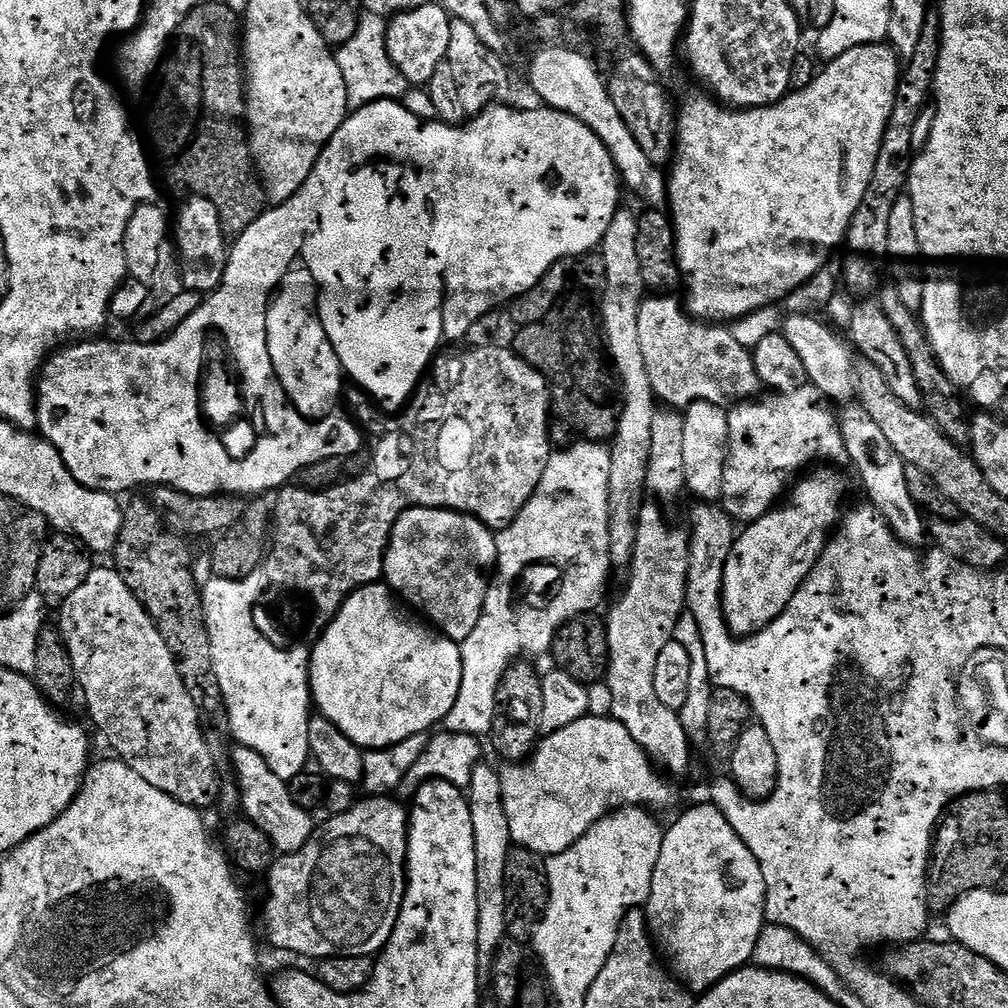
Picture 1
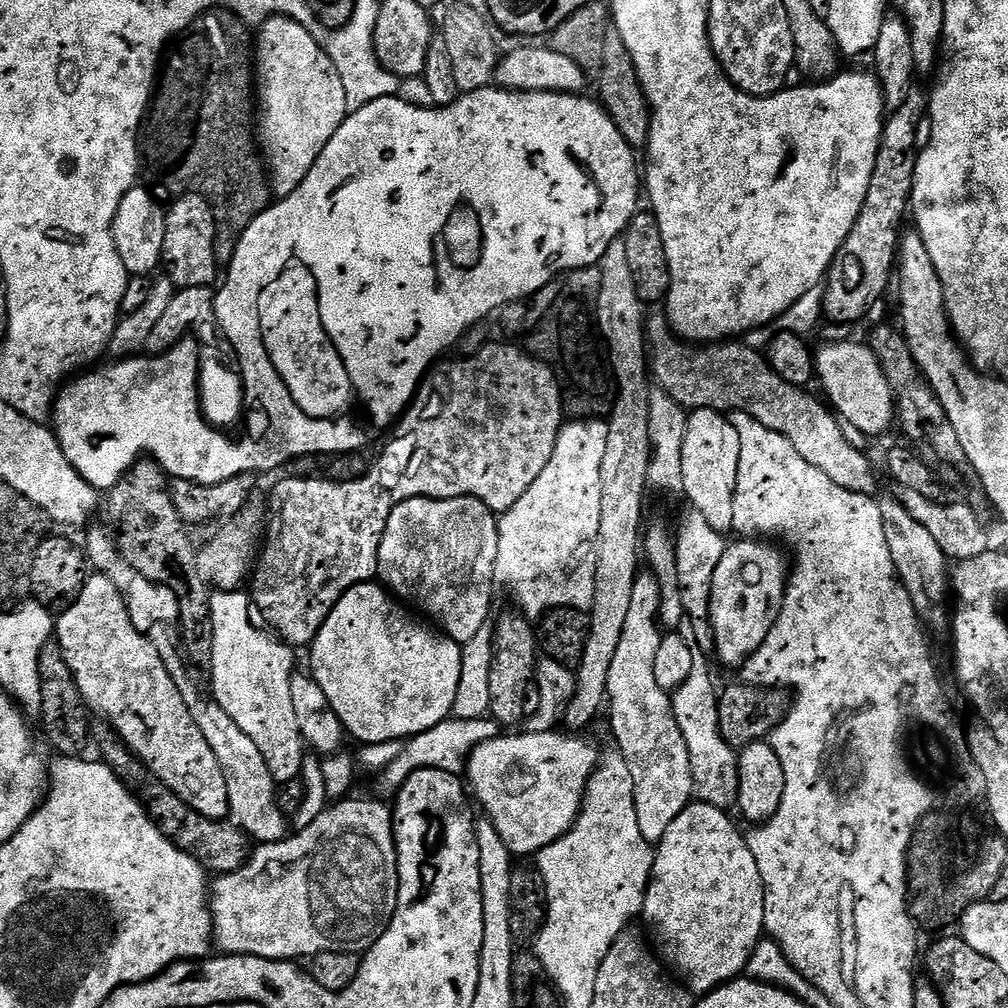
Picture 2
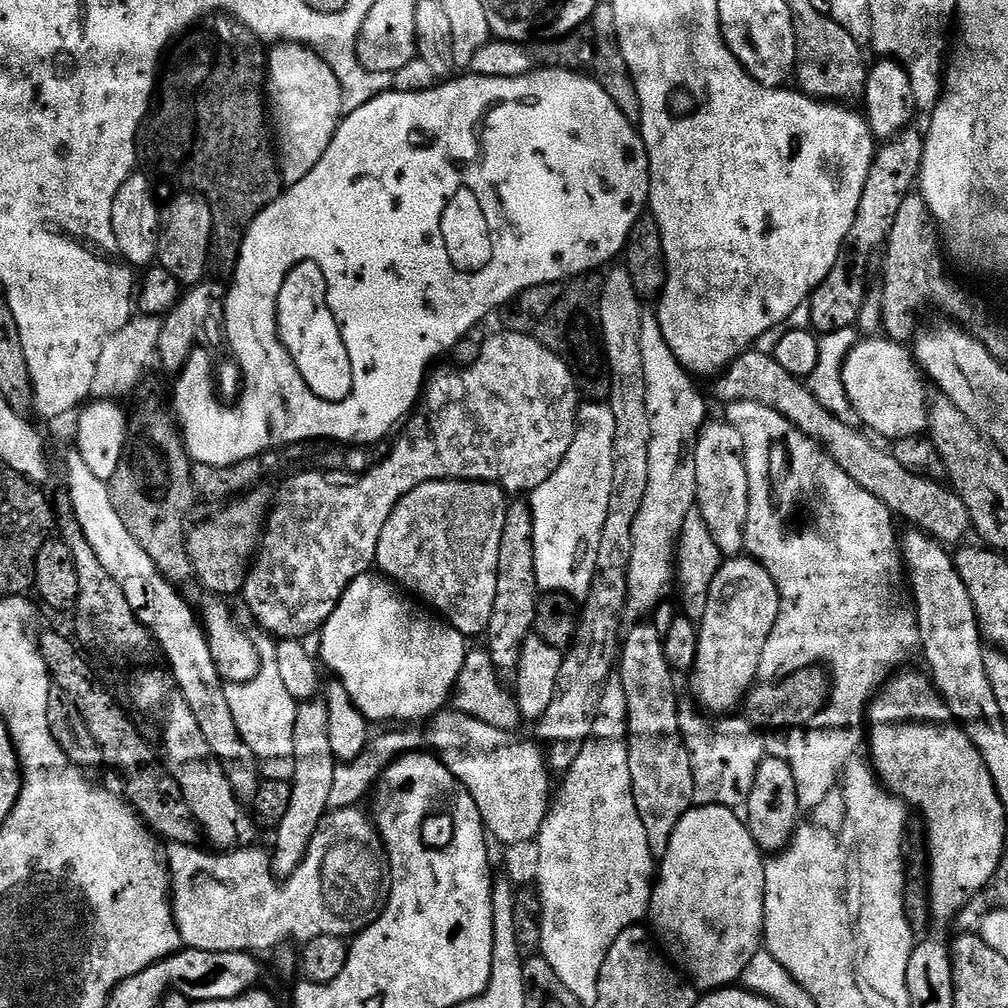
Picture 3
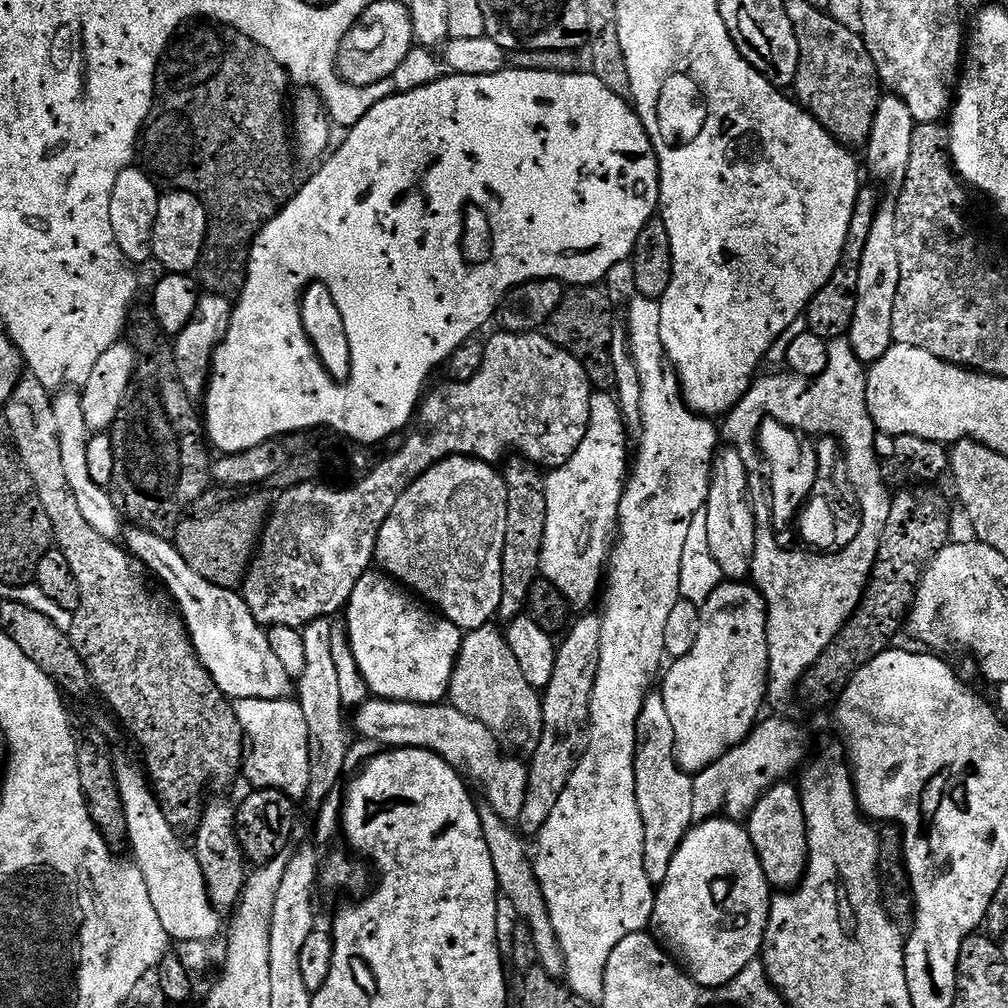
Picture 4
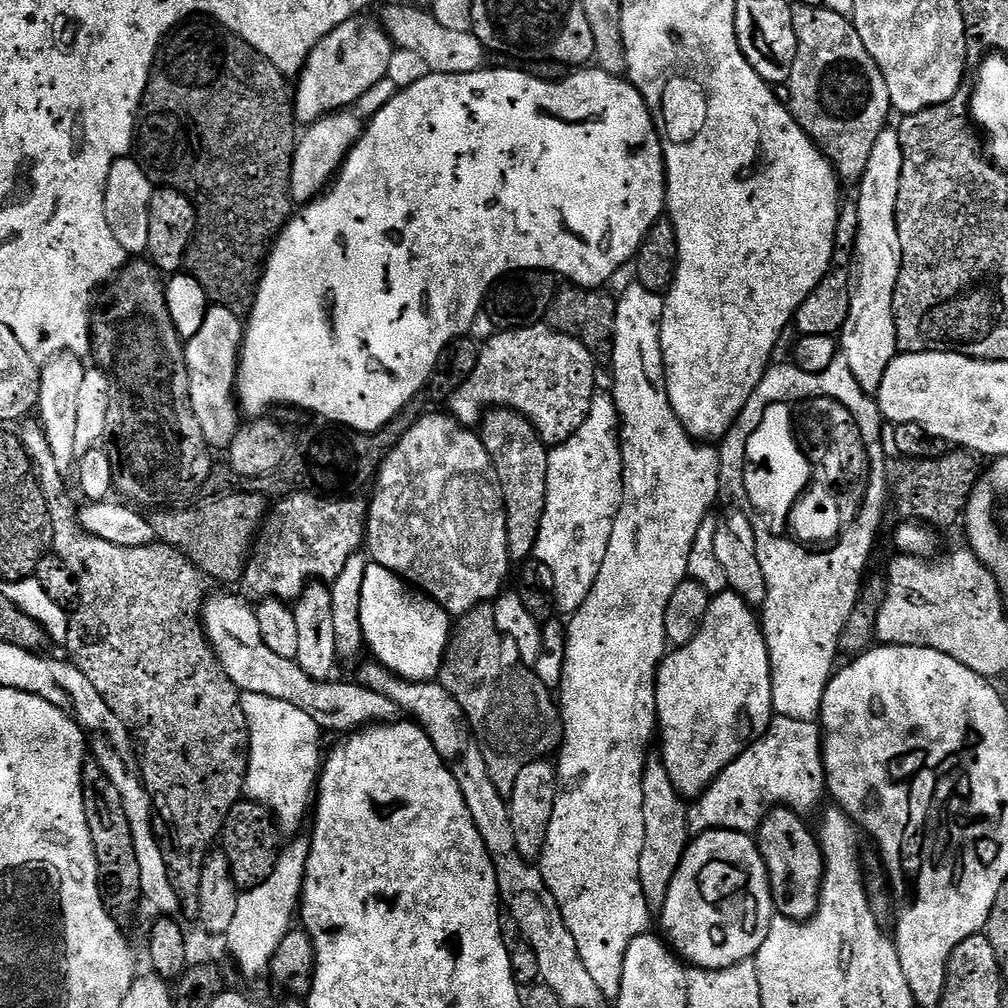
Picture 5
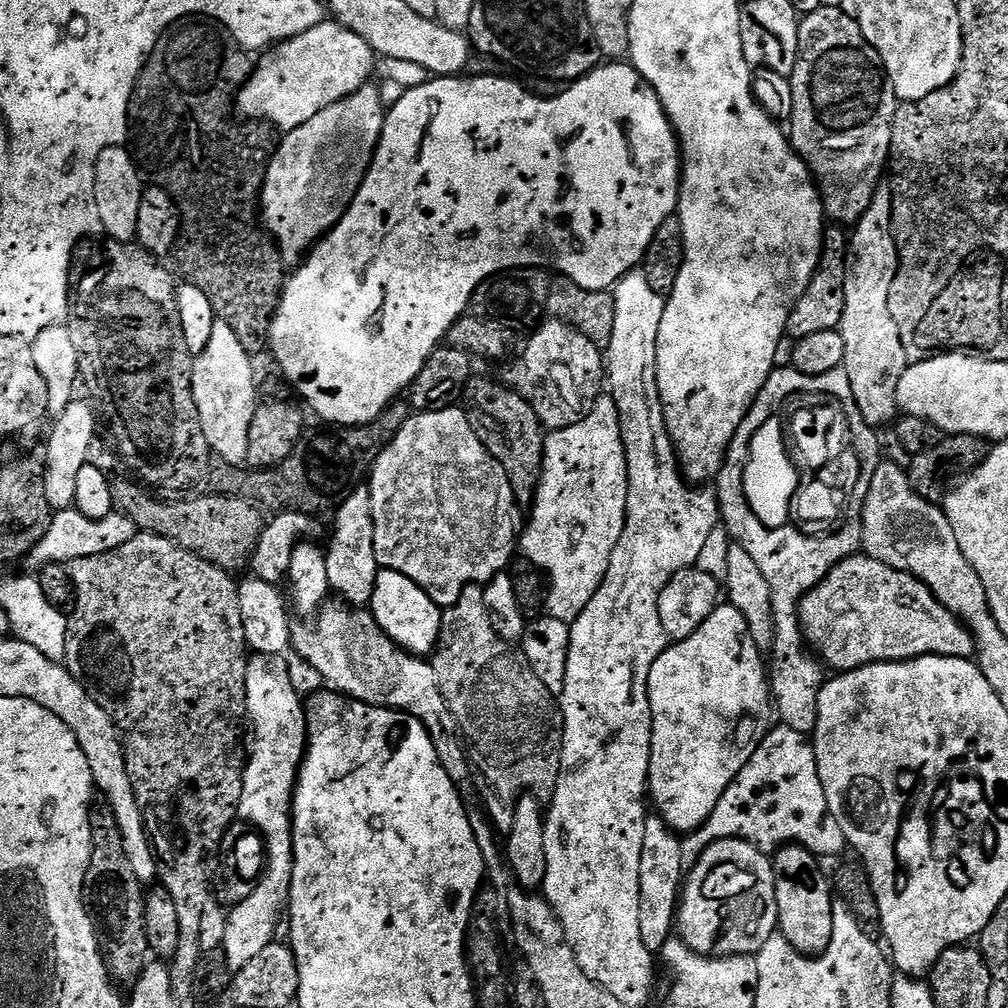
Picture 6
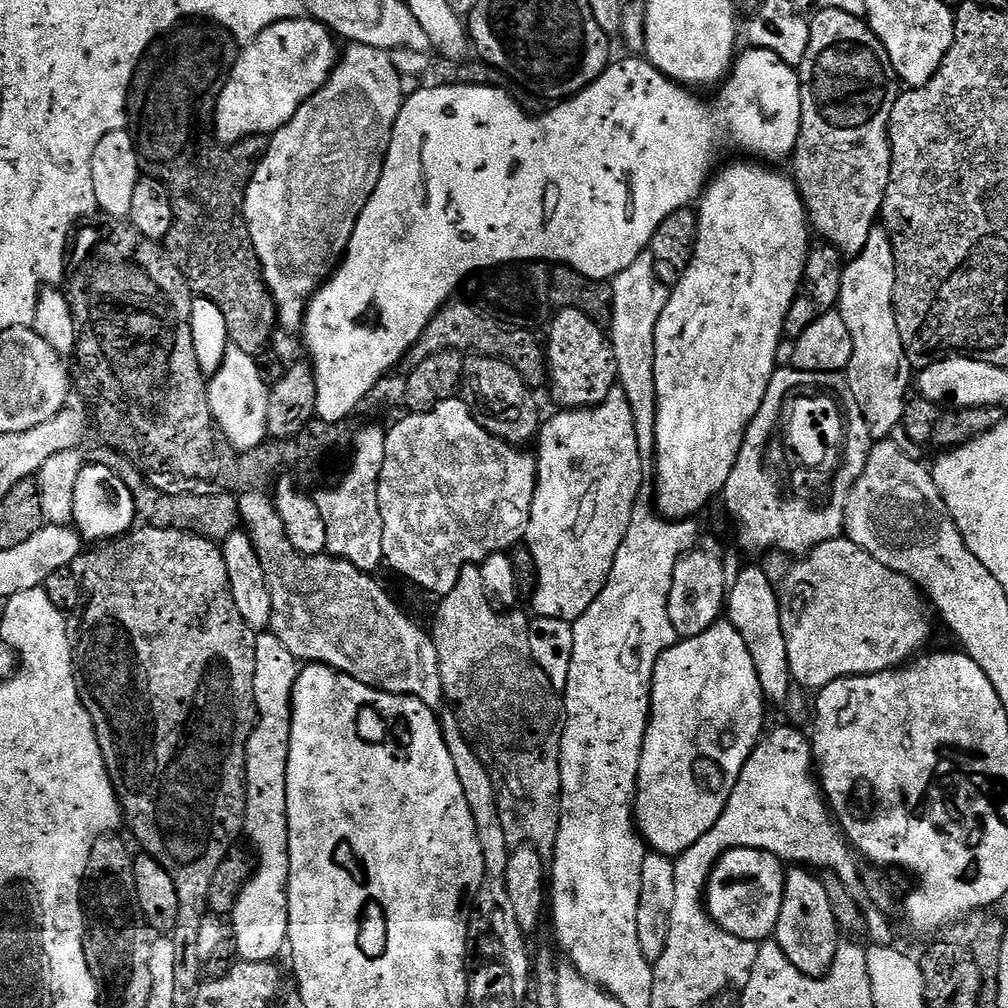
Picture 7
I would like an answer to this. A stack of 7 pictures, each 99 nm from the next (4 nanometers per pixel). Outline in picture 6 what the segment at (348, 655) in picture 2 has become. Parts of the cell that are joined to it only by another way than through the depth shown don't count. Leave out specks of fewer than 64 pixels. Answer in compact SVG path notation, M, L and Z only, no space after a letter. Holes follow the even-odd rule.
M385 568L376 576L376 589L370 605L372 617L399 648L414 656L427 657L440 641L442 610L430 598L427 588L420 588L406 574Z

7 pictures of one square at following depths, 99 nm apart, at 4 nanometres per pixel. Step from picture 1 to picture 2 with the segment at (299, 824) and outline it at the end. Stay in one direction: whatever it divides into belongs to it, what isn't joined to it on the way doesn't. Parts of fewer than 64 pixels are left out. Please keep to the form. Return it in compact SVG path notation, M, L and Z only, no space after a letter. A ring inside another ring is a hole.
M100 528L87 529L88 544L86 543L86 555L91 567L97 573L111 578L118 586L122 594L132 624L142 635L148 638L158 654L164 660L168 673L178 686L194 722L198 722L198 730L202 730L202 736L206 742L210 742L210 750L214 750L214 758L218 758L218 766L222 766L222 778L226 778L226 794L230 798L228 811L231 819L240 826L242 831L251 836L257 845L273 844L285 839L289 835L289 817L280 809L278 799L278 782L270 774L270 766L266 766L266 758L262 758L262 750L254 746L250 734L226 714L226 710L211 695L202 693L196 689L192 676L188 673L189 665L182 655L182 637L180 634L180 599L165 584L156 584L150 578L146 578L127 563L120 555L120 549L116 547L116 541L108 536Z

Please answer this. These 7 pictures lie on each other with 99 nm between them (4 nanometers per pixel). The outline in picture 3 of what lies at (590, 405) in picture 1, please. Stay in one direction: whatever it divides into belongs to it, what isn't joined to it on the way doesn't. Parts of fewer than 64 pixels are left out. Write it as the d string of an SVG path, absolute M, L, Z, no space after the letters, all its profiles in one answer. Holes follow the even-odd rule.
M588 274L583 277L582 283L584 285L580 285L580 282L569 283L561 291L560 300L550 310L550 314L546 314L546 318L536 328L534 335L542 346L546 346L568 363L568 368L576 379L577 389L589 401L604 402L612 395L612 375L608 373L608 362L604 355L604 341L600 334L600 286L602 280L599 275Z

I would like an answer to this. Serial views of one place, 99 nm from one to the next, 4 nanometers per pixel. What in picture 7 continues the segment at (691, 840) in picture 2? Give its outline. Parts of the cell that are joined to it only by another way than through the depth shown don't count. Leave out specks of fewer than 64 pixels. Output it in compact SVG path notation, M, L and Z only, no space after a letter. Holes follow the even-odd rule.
M735 848L730 850L712 868L708 876L706 889L706 907L708 915L722 930L734 934L739 940L764 942L775 933L778 914L782 910L784 893L785 865L774 854L754 850L753 848Z

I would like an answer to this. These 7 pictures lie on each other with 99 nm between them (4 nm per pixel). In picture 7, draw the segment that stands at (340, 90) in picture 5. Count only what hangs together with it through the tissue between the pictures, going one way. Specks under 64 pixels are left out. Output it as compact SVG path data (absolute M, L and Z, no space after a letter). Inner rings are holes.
M311 18L298 20L283 20L258 34L246 45L239 49L236 64L231 74L224 81L224 89L216 103L214 117L214 135L221 144L237 144L251 136L268 136L274 134L296 111L328 81L338 59L337 37L328 27Z

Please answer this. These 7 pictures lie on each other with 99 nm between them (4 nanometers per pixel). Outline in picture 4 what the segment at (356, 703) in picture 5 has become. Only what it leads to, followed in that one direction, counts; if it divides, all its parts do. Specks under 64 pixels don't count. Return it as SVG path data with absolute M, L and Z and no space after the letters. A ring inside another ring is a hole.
M193 567L186 570L174 580L163 586L176 602L180 618L189 632L192 648L205 670L219 690L230 700L287 700L295 695L294 678L286 673L285 666L269 644L267 631L260 625L246 606L243 595L231 588L214 586L207 582ZM372 698L364 702L360 711L362 722L356 728L363 739L386 748L425 748L438 754L469 781L477 780L484 787L487 807L495 810L503 820L519 821L522 802L526 802L527 763L523 759L515 760L512 757L515 755L505 754L482 722L462 714L448 702L415 704L409 700Z

